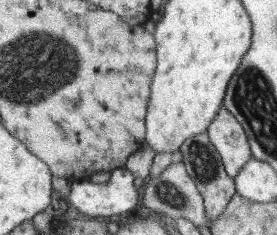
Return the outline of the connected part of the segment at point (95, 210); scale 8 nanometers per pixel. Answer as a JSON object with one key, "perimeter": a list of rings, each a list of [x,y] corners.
{"perimeter":[[[126,166],[111,172],[111,179],[105,183],[93,183],[89,180],[73,180],[69,195],[69,204],[75,214],[81,217],[111,219],[118,214],[131,212],[139,204],[139,190],[135,186],[135,174]]]}

